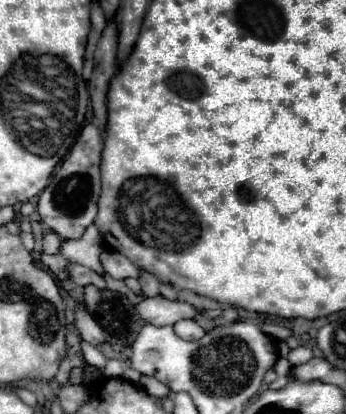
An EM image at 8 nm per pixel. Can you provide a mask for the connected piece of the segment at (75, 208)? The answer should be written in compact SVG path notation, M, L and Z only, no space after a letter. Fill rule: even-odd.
M91 123L85 125L69 157L61 163L59 171L53 175L51 183L43 189L39 197L37 211L41 215L41 223L45 223L51 231L55 231L63 241L81 239L85 229L95 223L97 201L101 193L101 169L99 169L101 149L103 149L103 141L101 141L99 129Z

